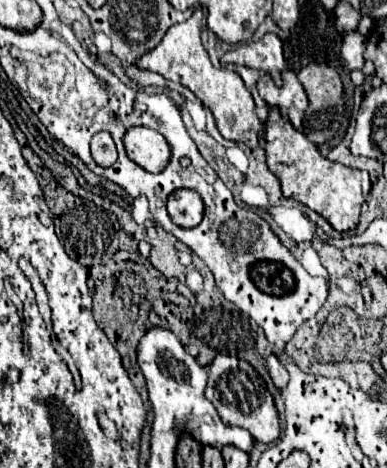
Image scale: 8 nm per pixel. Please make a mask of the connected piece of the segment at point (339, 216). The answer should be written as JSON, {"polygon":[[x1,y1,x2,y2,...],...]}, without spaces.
{"polygon":[[271,107,265,123,265,151,267,151,267,165,281,181,281,189,285,197,297,199,303,205,311,207,341,233,353,231,357,227,361,205,371,189,367,171,351,169,323,157,317,145,311,143,301,131,297,131,279,113,277,107]]}

